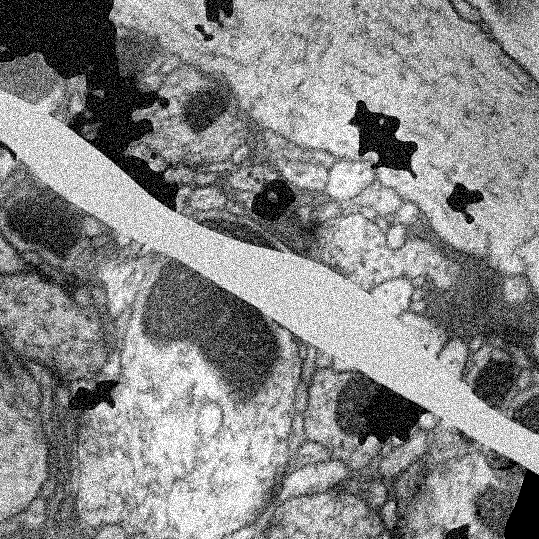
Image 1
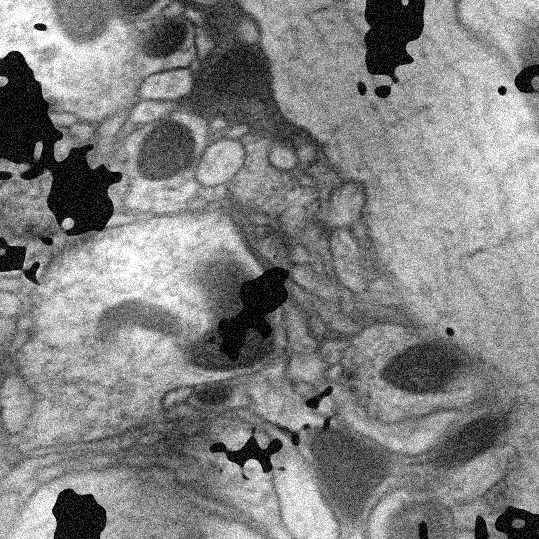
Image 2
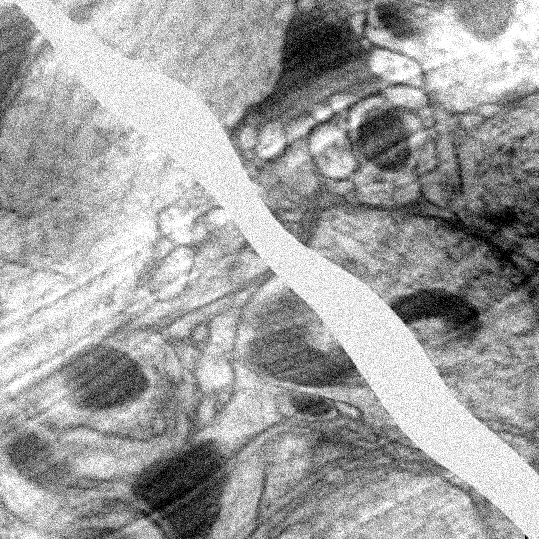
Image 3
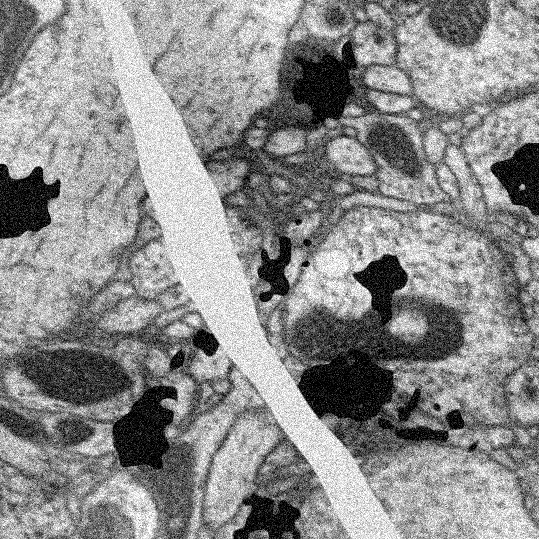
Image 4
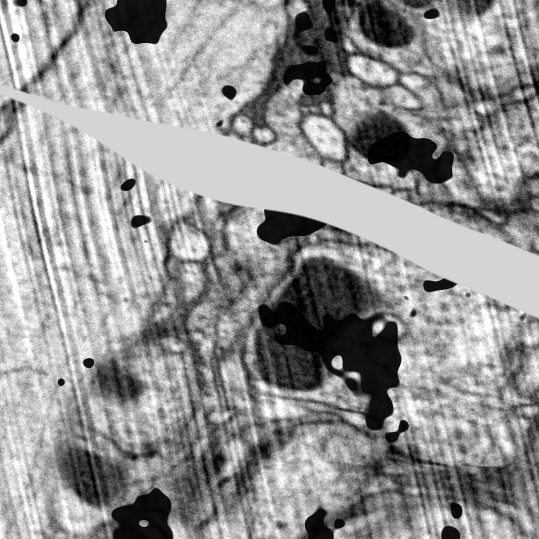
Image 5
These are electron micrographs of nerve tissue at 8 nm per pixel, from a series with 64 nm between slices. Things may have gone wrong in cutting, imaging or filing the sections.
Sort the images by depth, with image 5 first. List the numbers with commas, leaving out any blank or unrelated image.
5, 1, 2, 3, 4

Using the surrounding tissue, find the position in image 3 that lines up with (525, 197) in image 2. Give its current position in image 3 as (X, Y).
(1, 232)

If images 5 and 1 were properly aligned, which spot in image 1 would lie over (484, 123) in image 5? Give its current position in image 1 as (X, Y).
(371, 513)

